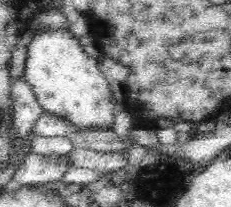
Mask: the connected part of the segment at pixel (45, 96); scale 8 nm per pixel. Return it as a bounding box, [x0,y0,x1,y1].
[24,29,115,134]

